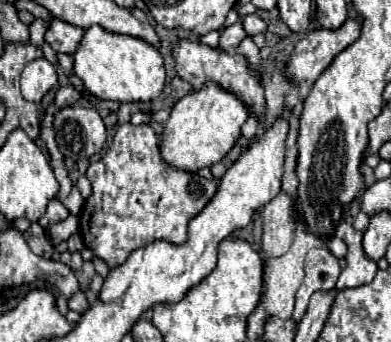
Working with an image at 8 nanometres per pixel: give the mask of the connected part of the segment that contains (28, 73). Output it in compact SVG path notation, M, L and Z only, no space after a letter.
M35 59L25 65L21 75L21 93L25 101L41 103L45 93L55 85L57 85L57 73L47 59Z

